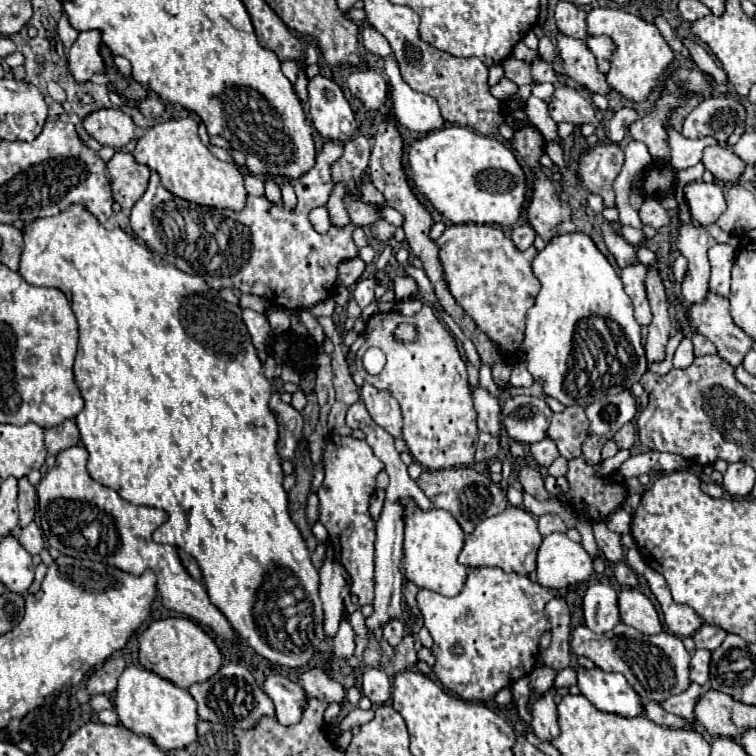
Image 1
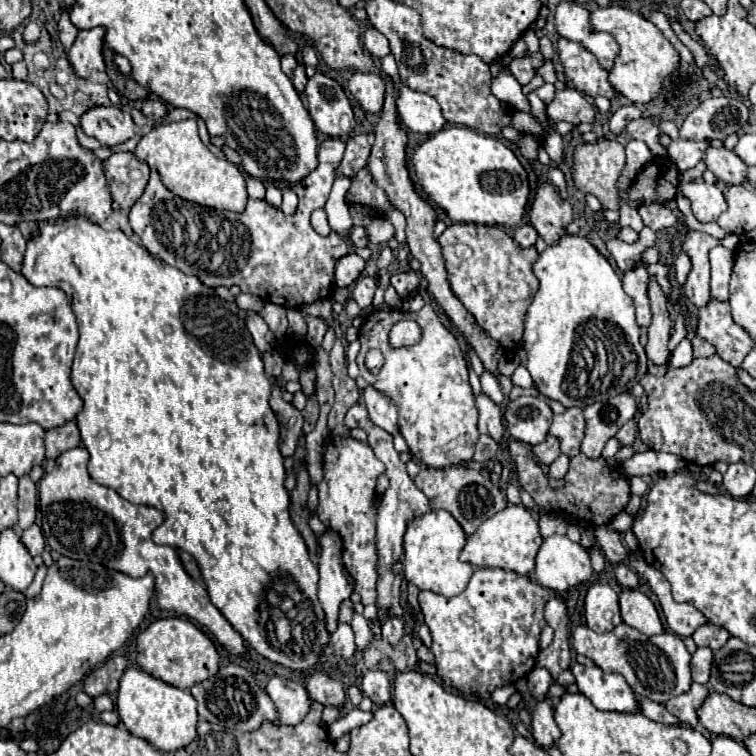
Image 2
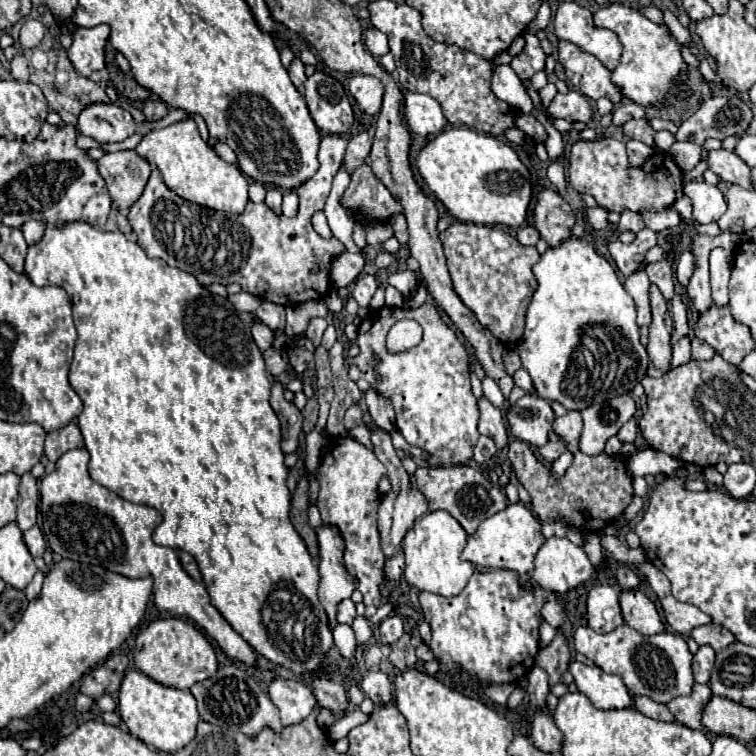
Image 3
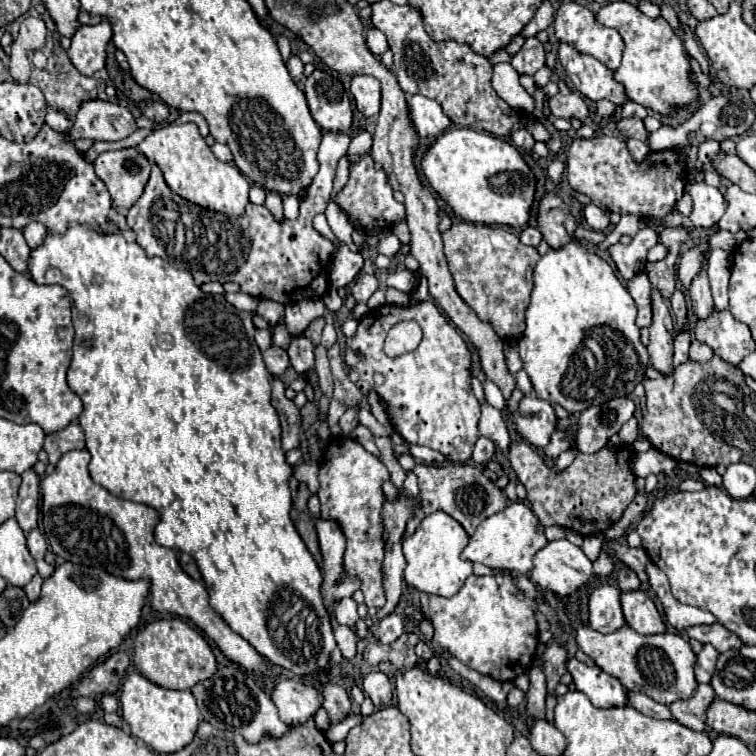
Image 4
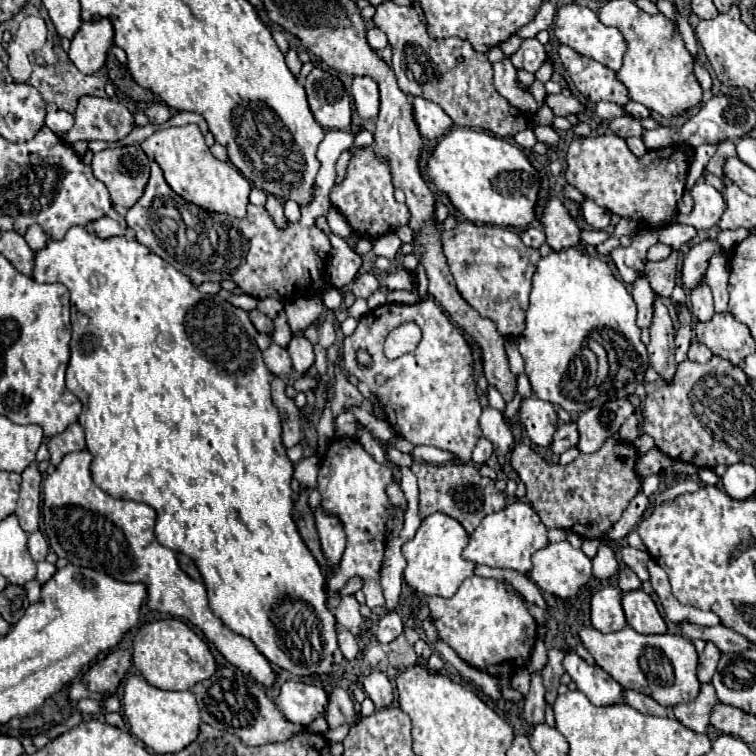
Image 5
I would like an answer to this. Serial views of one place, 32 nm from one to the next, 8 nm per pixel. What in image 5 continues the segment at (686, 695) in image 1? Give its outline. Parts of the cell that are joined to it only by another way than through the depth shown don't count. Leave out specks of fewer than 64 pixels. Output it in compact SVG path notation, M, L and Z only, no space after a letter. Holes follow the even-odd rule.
M702 684L696 700L692 700L688 704L672 706L672 714L678 722L688 726L690 730L704 734L708 730L708 714L712 710L712 706L716 704L716 700L718 698L716 698L712 684Z

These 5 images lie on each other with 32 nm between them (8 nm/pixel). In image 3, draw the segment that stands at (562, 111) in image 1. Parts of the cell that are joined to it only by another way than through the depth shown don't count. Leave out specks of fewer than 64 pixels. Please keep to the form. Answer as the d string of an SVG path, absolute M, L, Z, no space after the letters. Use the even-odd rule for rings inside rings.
M568 90L566 94L558 92L548 106L548 116L588 124L592 120L592 106L588 104L586 96L576 90Z

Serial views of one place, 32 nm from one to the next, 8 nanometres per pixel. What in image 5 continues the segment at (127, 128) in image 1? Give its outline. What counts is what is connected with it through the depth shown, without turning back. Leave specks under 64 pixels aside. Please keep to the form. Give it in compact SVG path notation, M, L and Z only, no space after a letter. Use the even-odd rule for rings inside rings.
M96 96L80 98L74 118L76 122L66 134L68 144L74 144L76 140L116 142L136 128L134 116L126 106Z

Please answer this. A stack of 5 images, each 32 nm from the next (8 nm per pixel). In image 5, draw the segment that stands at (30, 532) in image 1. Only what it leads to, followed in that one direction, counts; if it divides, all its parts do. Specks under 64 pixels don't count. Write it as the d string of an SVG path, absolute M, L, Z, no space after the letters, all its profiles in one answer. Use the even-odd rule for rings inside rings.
M36 530L32 534L28 534L28 550L30 550L30 556L38 562L38 560L44 560L46 554L48 554L48 544L46 544L46 538Z

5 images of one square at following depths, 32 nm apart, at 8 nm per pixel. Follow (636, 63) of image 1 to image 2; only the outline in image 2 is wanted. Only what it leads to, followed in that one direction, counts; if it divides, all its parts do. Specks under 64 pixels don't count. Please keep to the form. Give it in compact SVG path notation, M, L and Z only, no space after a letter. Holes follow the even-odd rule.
M620 6L598 8L590 14L590 26L594 32L608 32L620 46L620 52L614 60L614 68L610 70L610 84L616 92L632 100L634 104L650 102L656 92L662 88L664 78L670 78L678 70L678 52L674 46L662 36L662 32L644 16L630 12Z

